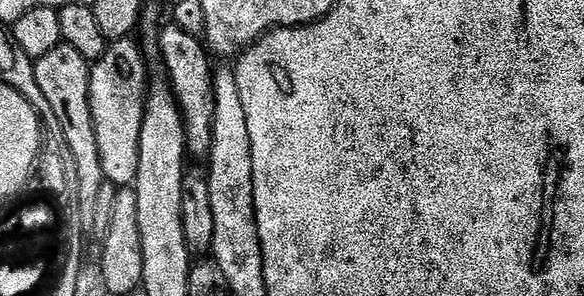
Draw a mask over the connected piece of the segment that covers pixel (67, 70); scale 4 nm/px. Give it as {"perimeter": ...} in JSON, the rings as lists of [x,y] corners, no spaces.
{"perimeter":[[[65,43],[52,47],[52,51],[47,51],[34,61],[34,87],[44,94],[44,99],[48,99],[48,104],[56,115],[56,124],[64,131],[68,151],[72,151],[72,159],[76,163],[76,183],[78,184],[76,211],[86,223],[93,219],[96,195],[99,194],[100,185],[107,180],[100,159],[100,143],[96,139],[92,119],[91,68],[91,62],[86,61],[84,55],[76,51],[76,47]]]}

